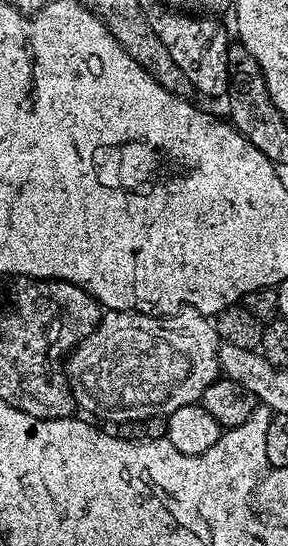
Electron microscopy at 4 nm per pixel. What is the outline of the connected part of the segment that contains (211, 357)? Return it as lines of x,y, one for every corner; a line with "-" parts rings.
184,309
177,314
155,316
128,310
103,313
98,327
70,351
64,362
66,378
79,411
87,410
110,422
138,422
141,418
169,416
176,408
193,406
204,388
220,376
218,347
220,339
215,323
199,310

